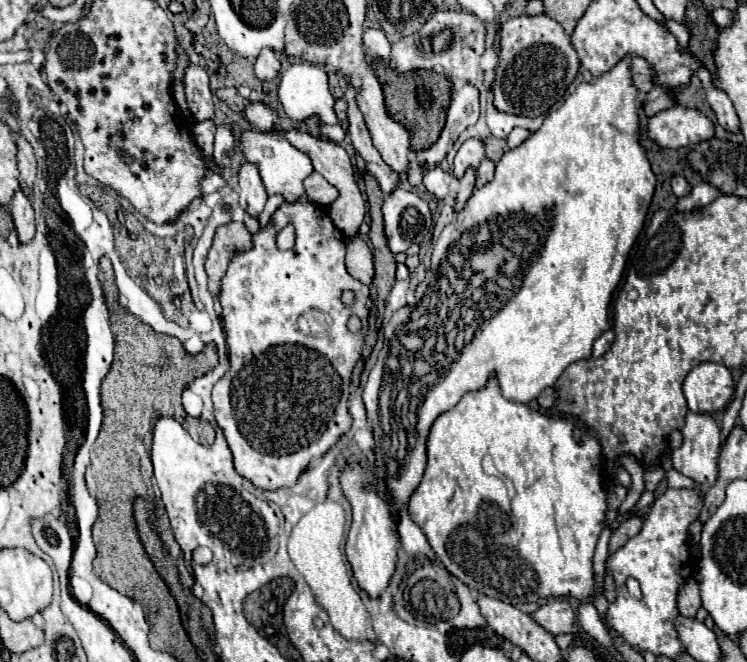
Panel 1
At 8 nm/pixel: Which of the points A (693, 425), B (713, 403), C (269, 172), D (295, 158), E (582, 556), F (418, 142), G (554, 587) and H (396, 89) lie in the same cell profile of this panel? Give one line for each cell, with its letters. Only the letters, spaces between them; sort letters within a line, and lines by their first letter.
A
B
C D
E G
F H

